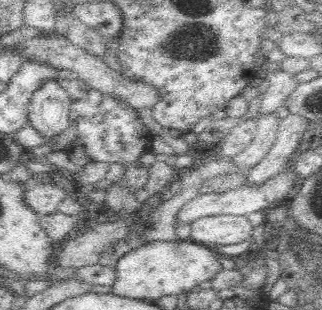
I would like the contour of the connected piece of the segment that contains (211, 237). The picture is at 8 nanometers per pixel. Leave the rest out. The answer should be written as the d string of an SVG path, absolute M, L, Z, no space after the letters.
M206 216L190 224L192 232L190 232L189 241L191 243L200 244L213 250L217 246L226 246L242 243L251 240L253 236L253 227L246 216Z

